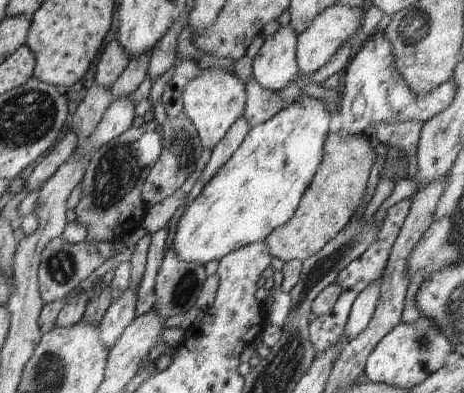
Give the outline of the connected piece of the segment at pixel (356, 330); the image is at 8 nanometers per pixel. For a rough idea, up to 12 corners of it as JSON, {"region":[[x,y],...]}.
{"region":[[383,274],[357,295],[343,335],[355,339],[379,304]]}

